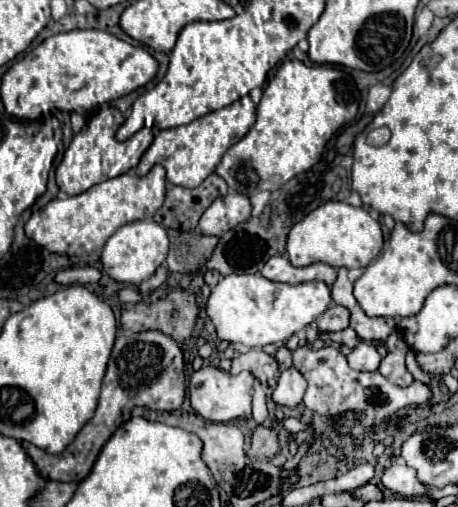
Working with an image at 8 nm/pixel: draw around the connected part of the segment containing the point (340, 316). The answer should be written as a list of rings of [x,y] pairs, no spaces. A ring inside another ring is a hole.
[[[342,305],[330,307],[320,319],[318,319],[318,331],[342,331],[348,327],[348,309]]]

